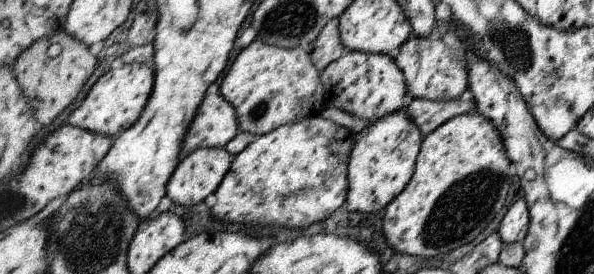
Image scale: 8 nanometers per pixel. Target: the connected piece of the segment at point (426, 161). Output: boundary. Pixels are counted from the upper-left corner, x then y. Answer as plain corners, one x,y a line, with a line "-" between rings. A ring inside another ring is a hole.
479,113
473,115
461,114
441,124
435,132
431,132
421,144
421,161
416,161
417,177
412,177
406,185
405,193
397,196
397,201
385,208
383,215
383,231
387,243
395,247
395,251
415,257
437,257
439,253
449,251
471,243
489,223
497,217
497,213
505,205
505,197
509,195
509,158
507,150
503,149
503,138
499,130
488,118

